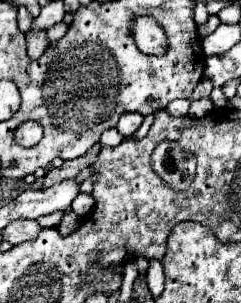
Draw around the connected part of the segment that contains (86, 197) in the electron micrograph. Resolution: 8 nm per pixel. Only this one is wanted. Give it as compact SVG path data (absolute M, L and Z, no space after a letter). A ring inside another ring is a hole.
M79 194L75 202L71 204L71 210L79 216L89 216L93 212L93 196L91 194Z

